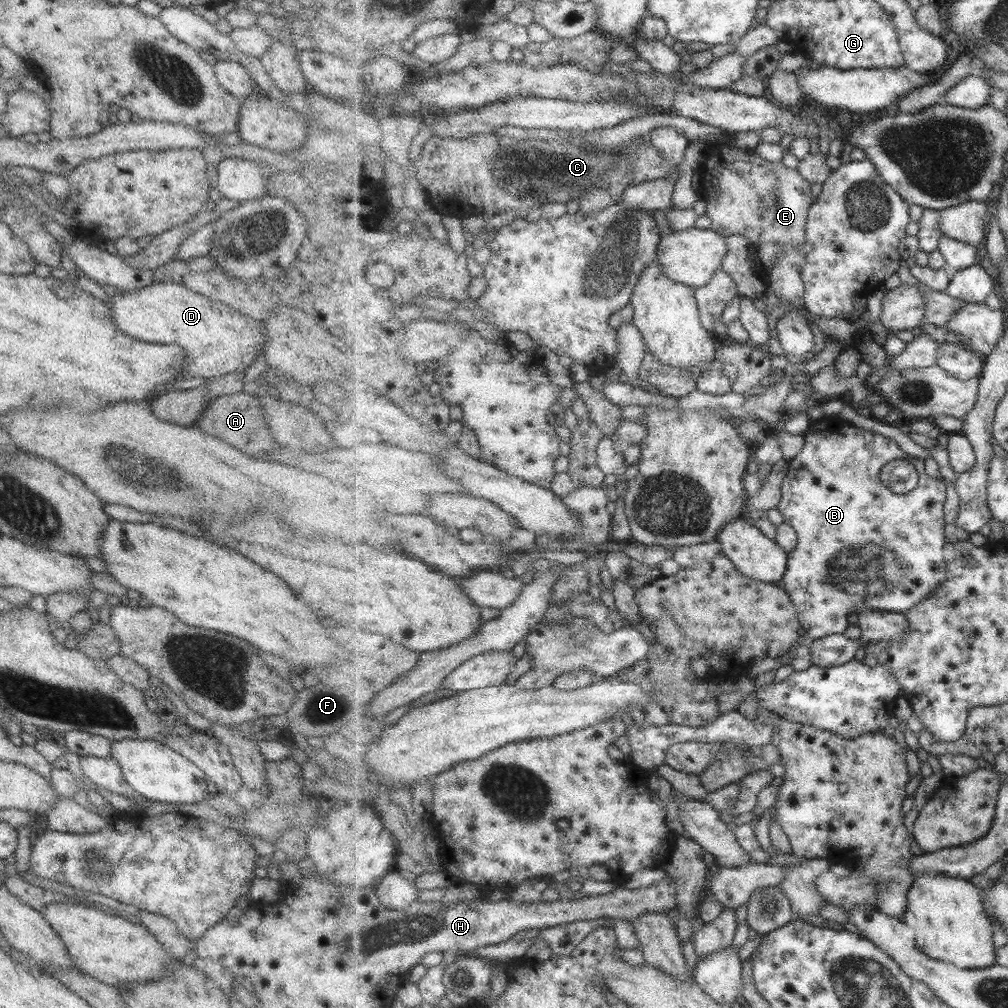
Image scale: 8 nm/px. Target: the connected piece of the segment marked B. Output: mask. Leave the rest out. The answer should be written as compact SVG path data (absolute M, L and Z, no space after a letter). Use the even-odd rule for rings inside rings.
M824 415L817 421L811 422L803 438L805 439L803 449L789 460L789 474L784 480L782 502L779 503L778 510L784 516L784 523L793 526L793 529L798 533L798 544L793 552L790 553L787 573L782 578L782 581L784 582L783 589L791 596L791 601L797 607L799 622L806 630L806 641L810 643L814 640L825 638L827 635L843 634L847 630L847 626L854 623L856 613L861 612L863 609L888 610L906 614L913 607L922 605L931 596L930 592L938 590L941 583L947 580L947 561L945 561L944 552L948 540L945 538L945 512L943 512L943 506L945 506L945 502L949 500L949 497L947 497L945 480L928 476L925 473L925 462L923 459L903 452L899 448L899 444L892 439L851 425L837 417L837 415ZM897 459L908 460L913 463L920 474L917 488L907 494L895 494L880 479L882 468L888 462L893 462Z

